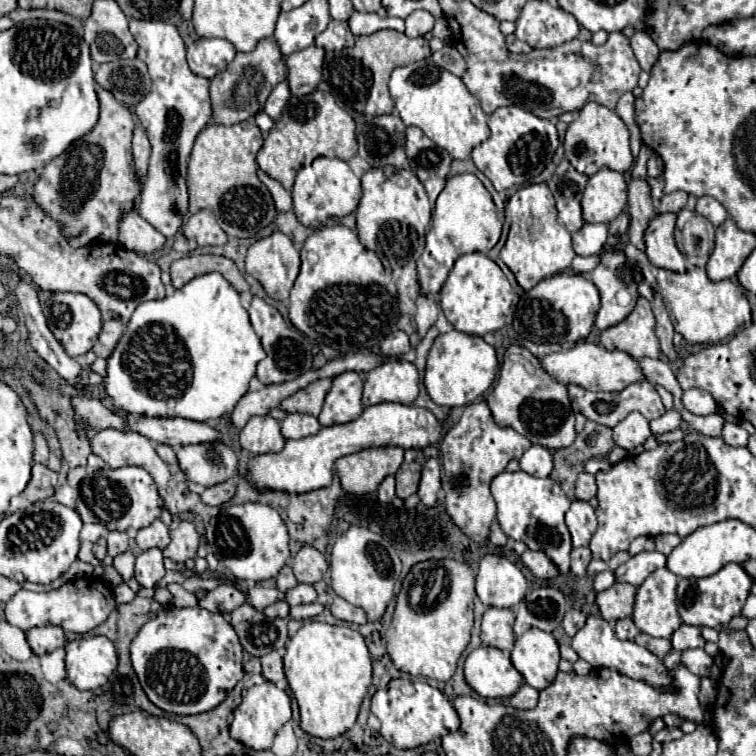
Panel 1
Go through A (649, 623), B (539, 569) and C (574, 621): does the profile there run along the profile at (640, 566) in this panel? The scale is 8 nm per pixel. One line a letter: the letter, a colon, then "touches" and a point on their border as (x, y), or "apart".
A: touches (650, 574)
B: apart
C: apart

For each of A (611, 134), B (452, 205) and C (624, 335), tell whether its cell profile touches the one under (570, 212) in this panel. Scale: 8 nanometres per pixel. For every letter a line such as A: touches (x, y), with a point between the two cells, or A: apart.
A: touches (578, 171)
B: apart
C: apart

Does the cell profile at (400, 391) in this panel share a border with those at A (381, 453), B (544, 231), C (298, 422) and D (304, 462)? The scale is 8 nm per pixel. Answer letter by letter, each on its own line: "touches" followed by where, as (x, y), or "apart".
A: apart
B: apart
C: apart
D: touches (389, 402)

